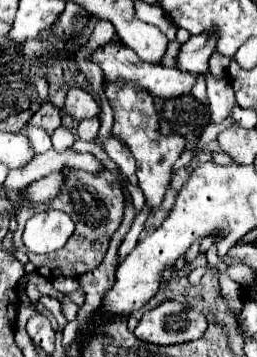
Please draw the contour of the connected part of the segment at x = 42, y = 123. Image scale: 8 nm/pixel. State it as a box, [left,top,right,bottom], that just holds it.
[29,103,61,135]

